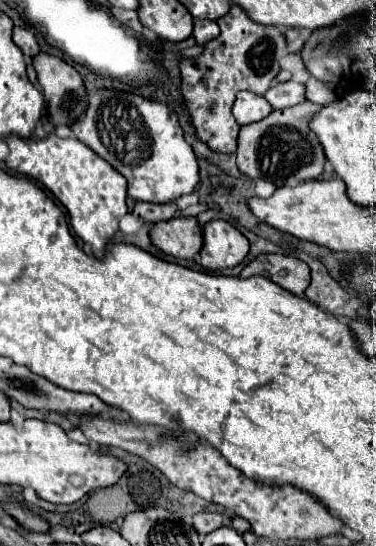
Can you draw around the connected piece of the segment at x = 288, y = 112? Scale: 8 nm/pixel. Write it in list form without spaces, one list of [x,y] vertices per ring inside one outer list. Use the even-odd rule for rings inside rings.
[[[305,100],[303,104],[273,110],[267,118],[241,126],[239,132],[239,148],[237,148],[237,166],[243,174],[253,180],[269,180],[275,186],[297,184],[303,180],[319,178],[325,170],[325,152],[319,144],[319,138],[309,128],[311,116],[321,108],[321,104],[313,104]]]

